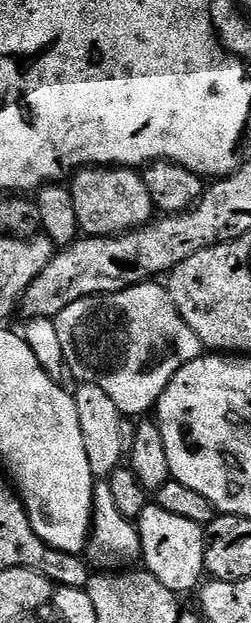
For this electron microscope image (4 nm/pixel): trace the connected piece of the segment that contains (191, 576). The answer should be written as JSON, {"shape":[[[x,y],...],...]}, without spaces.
{"shape":[[[149,502],[146,510],[134,521],[138,535],[141,536],[141,554],[143,567],[158,578],[158,582],[172,592],[195,593],[205,579],[204,570],[204,530],[205,525],[198,522],[189,522],[162,510],[154,502]]]}

